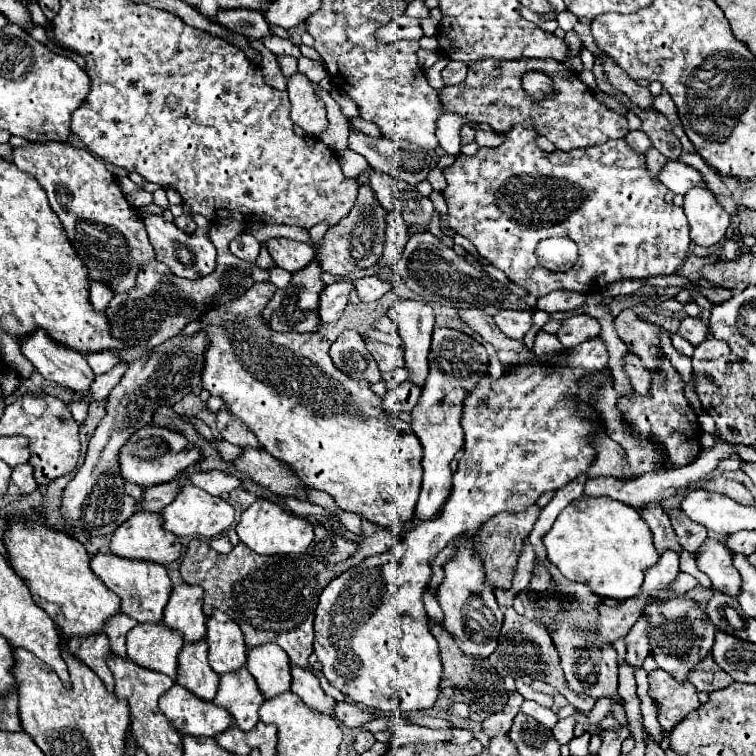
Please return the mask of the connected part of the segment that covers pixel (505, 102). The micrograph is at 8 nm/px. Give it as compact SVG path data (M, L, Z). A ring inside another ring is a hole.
M521 59L521 61L477 61L469 67L467 79L453 87L439 91L441 105L447 111L463 115L471 123L487 123L499 135L509 133L513 125L521 121L533 121L535 131L547 137L559 151L571 151L579 147L601 145L609 139L619 139L629 133L627 119L595 99L591 89L577 77L575 71L565 67L561 61L545 59ZM529 71L541 71L551 77L553 93L545 101L533 101L523 85L521 77Z

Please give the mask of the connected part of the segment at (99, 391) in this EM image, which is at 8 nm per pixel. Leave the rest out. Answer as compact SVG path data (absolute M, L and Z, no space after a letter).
M119 363L111 371L95 377L89 395L79 395L77 399L107 399L107 395L111 393L111 389L119 381L119 377L125 375L125 369L129 369L129 363Z

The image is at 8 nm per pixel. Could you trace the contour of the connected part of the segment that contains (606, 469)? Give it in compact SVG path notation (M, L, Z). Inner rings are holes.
M609 435L597 437L597 457L593 457L593 465L589 465L589 477L617 477L623 479L629 475L625 451L619 443L615 443Z

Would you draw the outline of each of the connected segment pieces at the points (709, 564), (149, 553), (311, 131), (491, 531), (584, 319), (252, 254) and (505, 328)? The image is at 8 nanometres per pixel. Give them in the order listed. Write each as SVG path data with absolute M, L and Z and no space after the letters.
M707 539L697 551L697 567L711 579L717 591L731 597L741 593L741 575L733 565L733 553L725 549L719 541Z
M137 511L131 519L127 519L109 541L109 553L125 557L125 559L137 559L137 561L153 561L153 563L171 563L181 555L181 543L179 537L161 529L161 515L149 513L149 511Z
M295 73L287 81L291 101L291 121L299 125L309 137L319 137L327 129L325 103L315 95L311 81L303 73Z
M529 505L529 509L525 509L523 513L499 513L497 517L491 517L479 531L475 537L475 549L481 553L483 561L485 561L485 571L487 571L487 581L493 587L501 587L501 589L509 589L511 581L515 577L515 567L523 549L525 539L529 537L537 517L541 513L539 505Z
M581 313L581 315L573 315L573 317L565 319L561 331L557 333L557 337L567 349L571 349L573 345L579 345L579 343L583 343L587 339L599 337L599 333L601 333L599 321L595 317L591 317L591 315Z
M241 233L237 235L231 243L229 243L229 249L233 255L237 255L239 259L243 261L255 261L257 255L259 255L259 249L261 249L261 243L249 235L249 233Z
M501 309L493 319L507 337L519 341L533 327L533 311L525 311L525 309Z

